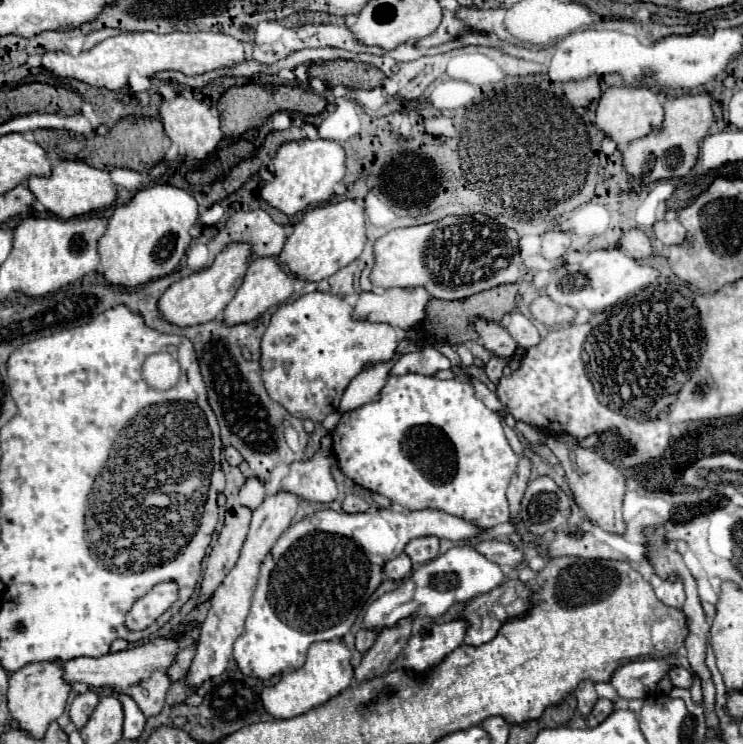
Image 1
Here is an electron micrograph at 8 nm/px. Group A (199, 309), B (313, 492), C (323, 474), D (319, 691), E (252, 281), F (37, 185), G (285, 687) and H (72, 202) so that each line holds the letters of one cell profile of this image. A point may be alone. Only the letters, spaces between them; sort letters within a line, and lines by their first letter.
A
B C
D G
E
F H

